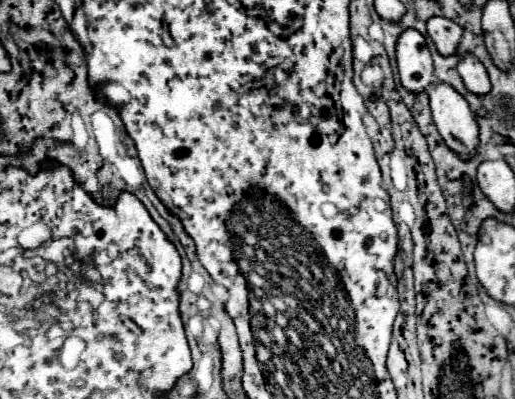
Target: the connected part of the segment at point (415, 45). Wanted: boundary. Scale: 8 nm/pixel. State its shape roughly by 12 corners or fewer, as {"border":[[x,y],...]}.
{"border":[[405,30],[397,40],[403,88],[425,92],[433,60],[425,38]]}

